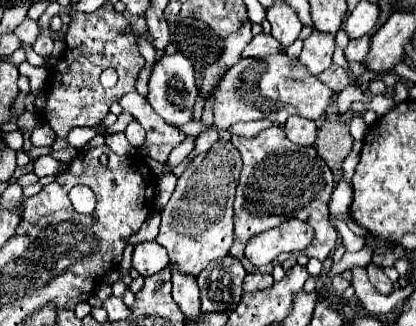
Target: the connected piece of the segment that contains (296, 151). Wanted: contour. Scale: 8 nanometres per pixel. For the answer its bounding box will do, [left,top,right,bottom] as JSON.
[229,126,337,274]

